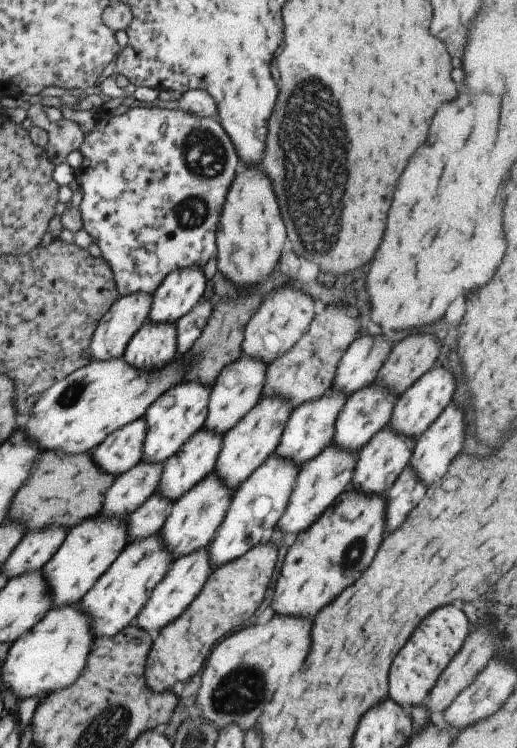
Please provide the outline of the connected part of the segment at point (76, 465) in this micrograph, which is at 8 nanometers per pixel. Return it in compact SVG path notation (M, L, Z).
M41 451L29 478L13 495L6 520L20 520L26 528L25 533L53 525L68 530L80 520L99 514L104 494L115 478L111 473L103 472L87 451L76 455Z

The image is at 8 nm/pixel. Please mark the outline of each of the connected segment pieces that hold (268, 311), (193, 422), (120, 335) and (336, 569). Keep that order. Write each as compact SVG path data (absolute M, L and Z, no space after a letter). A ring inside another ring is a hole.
M297 282L283 284L282 287L274 288L265 294L245 325L240 348L241 355L261 359L268 365L276 356L289 350L299 340L316 311L314 298L300 288L302 285Z
M193 381L177 383L159 395L149 408L146 408L143 416L146 422L146 435L141 461L165 462L196 430L204 426L210 388L209 385Z
M143 291L118 296L93 331L88 348L92 360L121 359L127 341L147 320L151 303L152 294Z
M347 488L305 530L291 536L275 582L271 610L291 616L315 616L343 588L353 584L369 566L383 530L386 500L383 495L366 495Z

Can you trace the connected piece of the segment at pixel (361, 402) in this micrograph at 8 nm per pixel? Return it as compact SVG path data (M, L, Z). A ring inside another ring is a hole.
M373 383L353 391L346 398L345 404L337 415L331 443L350 450L352 453L357 452L378 430L389 424L397 399L398 396L387 387L380 387Z

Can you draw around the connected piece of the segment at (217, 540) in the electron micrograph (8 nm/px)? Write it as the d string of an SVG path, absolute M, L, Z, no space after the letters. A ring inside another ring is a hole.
M273 452L236 488L224 519L207 546L211 569L235 560L266 539L288 503L298 470L293 461Z

